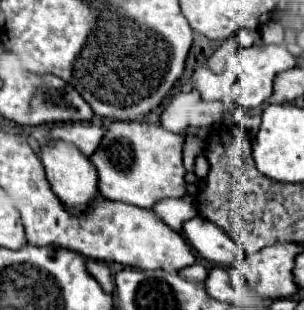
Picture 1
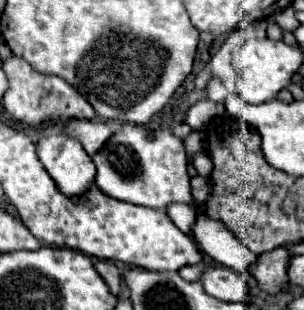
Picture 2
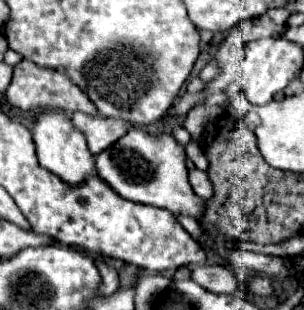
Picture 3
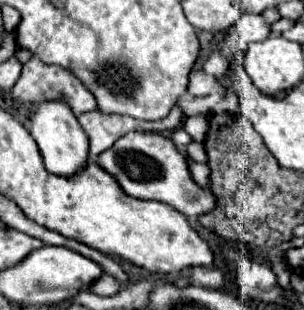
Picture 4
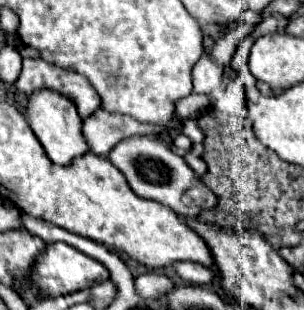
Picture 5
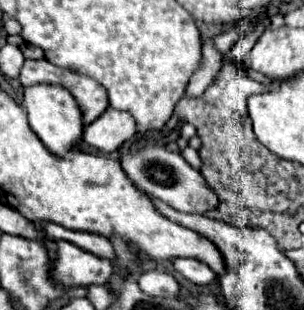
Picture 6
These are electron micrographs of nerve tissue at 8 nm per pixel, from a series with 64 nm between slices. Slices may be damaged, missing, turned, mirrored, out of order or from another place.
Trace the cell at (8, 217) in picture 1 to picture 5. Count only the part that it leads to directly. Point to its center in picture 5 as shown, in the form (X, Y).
(13, 252)

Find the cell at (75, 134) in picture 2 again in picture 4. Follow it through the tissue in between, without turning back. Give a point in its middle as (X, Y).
(103, 131)

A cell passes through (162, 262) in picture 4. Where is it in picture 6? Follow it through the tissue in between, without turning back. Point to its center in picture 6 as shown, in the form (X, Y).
(89, 193)

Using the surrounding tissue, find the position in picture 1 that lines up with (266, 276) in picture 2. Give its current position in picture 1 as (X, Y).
(264, 273)

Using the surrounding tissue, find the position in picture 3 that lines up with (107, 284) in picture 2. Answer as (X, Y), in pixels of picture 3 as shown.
(103, 284)

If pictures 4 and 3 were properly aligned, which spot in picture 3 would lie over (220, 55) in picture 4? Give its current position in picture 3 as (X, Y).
(222, 53)

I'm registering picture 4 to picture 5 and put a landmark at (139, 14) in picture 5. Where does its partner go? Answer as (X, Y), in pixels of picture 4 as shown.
(139, 13)

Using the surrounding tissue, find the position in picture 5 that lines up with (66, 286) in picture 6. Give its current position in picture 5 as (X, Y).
(66, 287)

